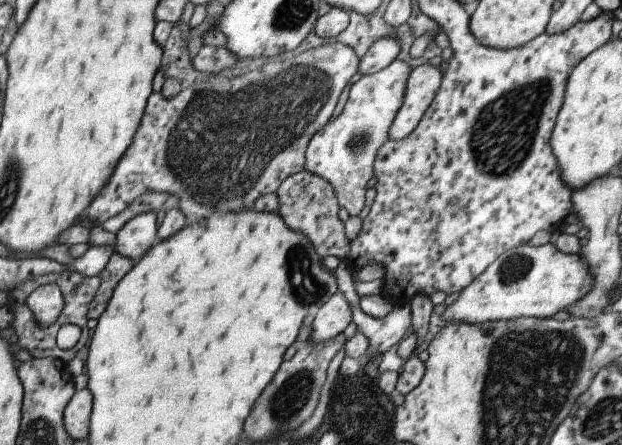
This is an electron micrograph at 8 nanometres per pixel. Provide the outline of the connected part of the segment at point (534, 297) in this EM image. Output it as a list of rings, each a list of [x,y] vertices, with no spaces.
[[[550,242],[539,247],[517,246],[501,253],[501,257],[497,257],[479,277],[476,277],[465,289],[462,289],[459,299],[448,303],[441,320],[443,324],[444,321],[447,321],[447,324],[481,325],[487,321],[509,321],[509,319],[517,319],[517,317],[551,318],[561,309],[571,307],[577,301],[581,301],[589,293],[591,283],[593,283],[593,277],[587,269],[587,263],[583,263],[579,253],[573,253],[573,255],[561,253]]]

